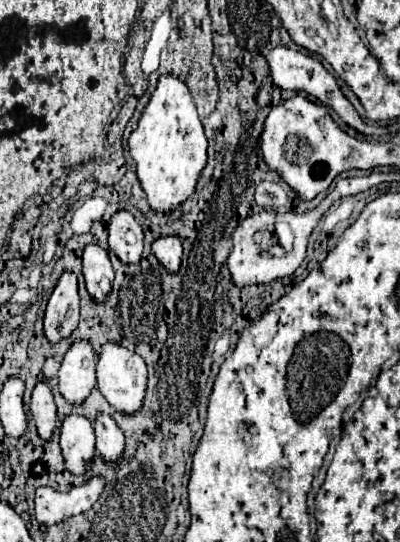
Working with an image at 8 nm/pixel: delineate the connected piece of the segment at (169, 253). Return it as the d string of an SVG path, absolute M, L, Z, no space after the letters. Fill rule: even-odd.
M161 235L153 241L153 253L169 273L175 273L179 269L181 251L183 249L181 249L179 235Z

